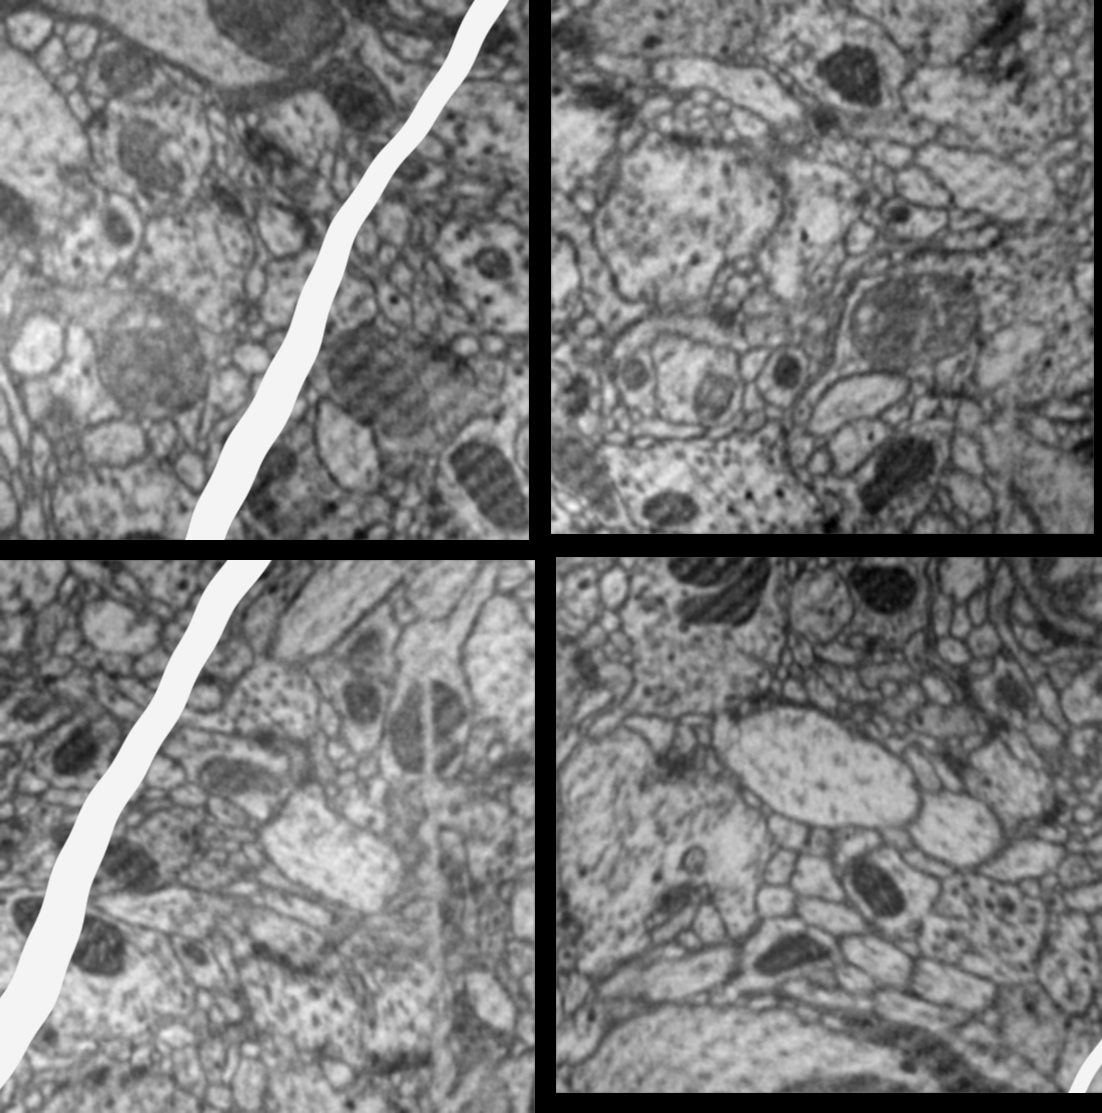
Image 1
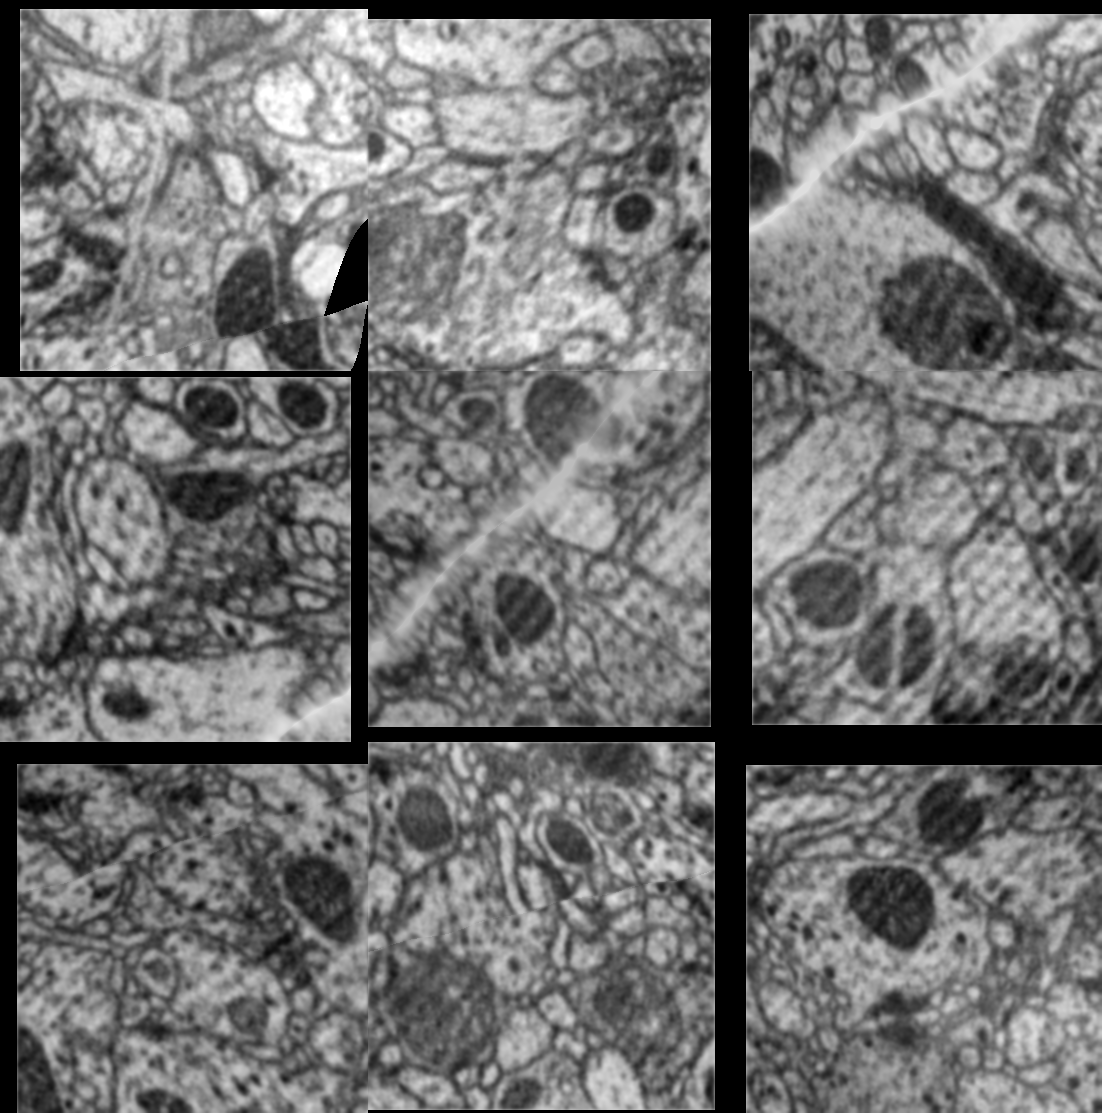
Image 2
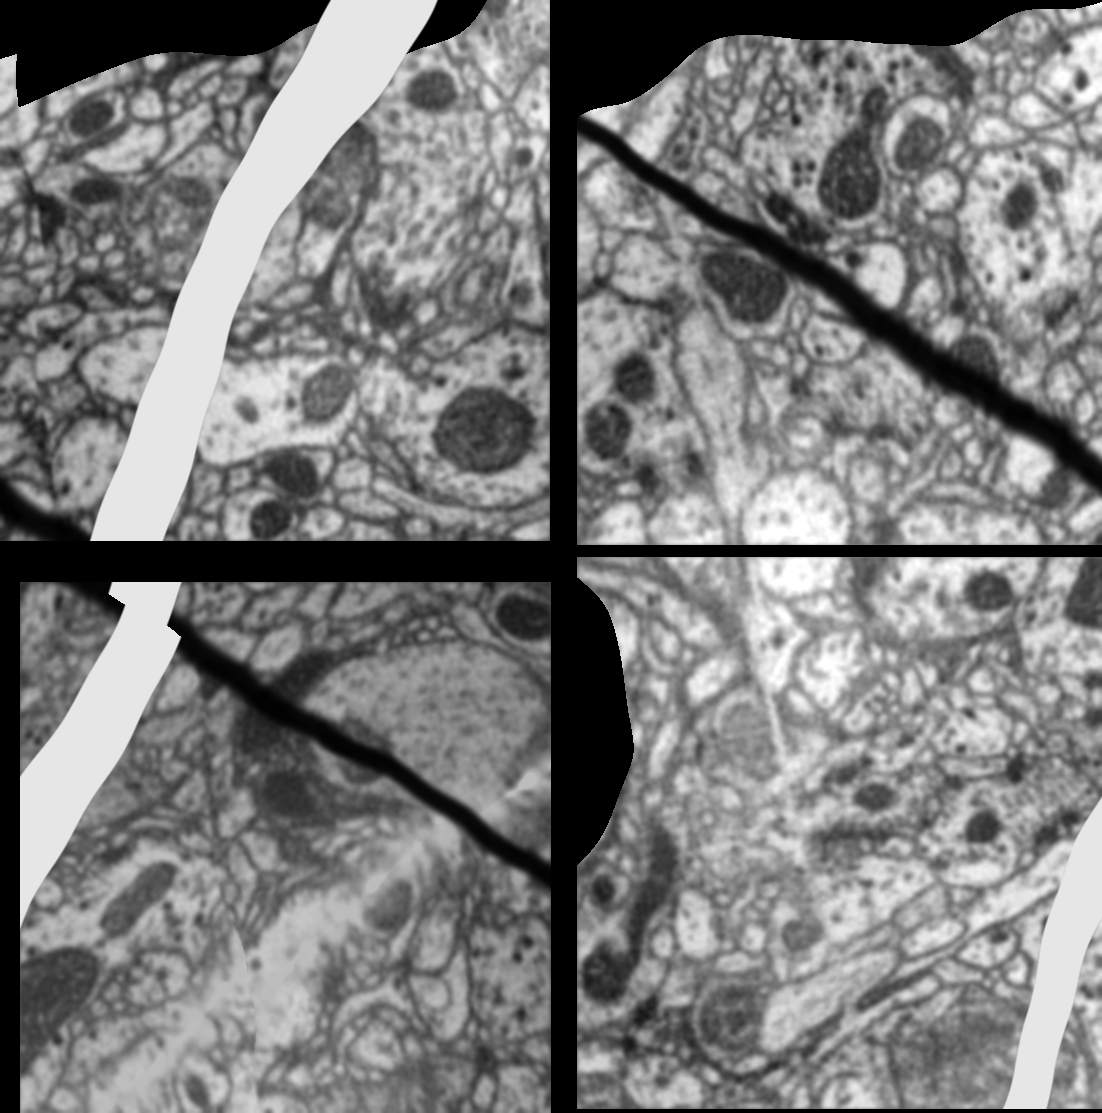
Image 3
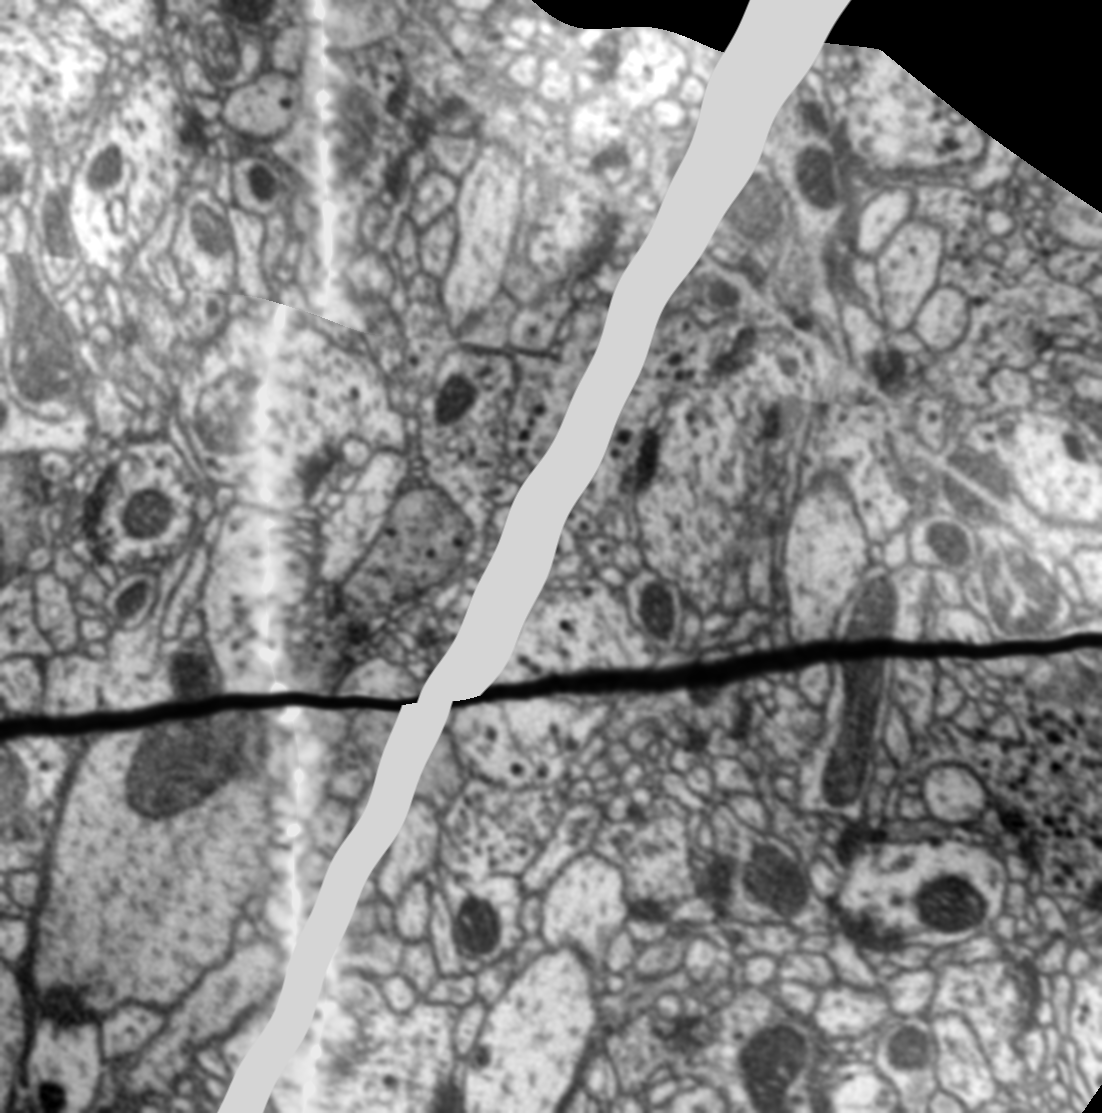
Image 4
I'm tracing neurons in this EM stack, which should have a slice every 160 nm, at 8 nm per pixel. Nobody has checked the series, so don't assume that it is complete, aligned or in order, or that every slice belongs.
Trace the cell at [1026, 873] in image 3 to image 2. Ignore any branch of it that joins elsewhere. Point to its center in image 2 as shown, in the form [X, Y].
[282, 784]

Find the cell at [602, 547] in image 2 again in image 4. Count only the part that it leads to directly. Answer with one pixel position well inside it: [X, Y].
[953, 793]

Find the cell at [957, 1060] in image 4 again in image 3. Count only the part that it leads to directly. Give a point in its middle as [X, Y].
[1080, 69]

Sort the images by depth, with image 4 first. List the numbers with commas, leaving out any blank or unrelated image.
4, 1, 2, 3

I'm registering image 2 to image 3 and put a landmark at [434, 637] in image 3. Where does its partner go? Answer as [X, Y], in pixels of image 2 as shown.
[840, 186]

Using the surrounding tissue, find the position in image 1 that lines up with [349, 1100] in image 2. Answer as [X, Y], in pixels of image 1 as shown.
[804, 434]

